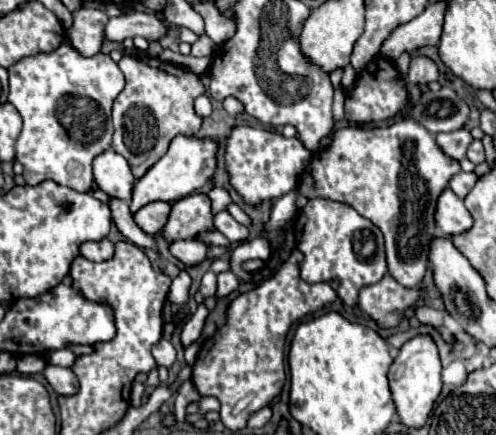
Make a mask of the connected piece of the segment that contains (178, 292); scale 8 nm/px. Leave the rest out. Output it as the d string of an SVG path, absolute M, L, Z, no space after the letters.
M182 270L174 280L172 280L170 290L167 298L171 303L175 304L185 304L189 297L190 292L190 276L186 270Z

